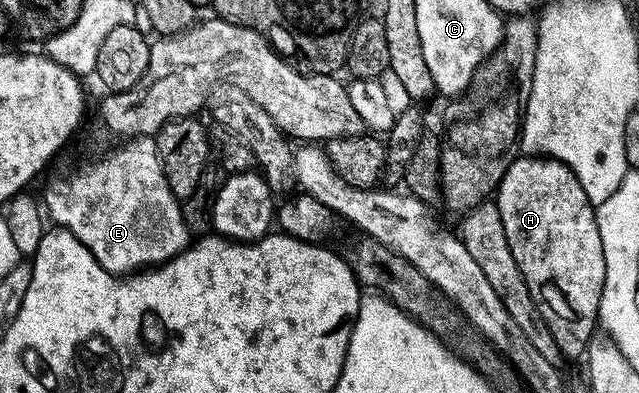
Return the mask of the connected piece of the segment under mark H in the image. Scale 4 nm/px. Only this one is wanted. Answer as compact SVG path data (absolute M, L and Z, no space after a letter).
M520 155L500 180L494 194L494 202L501 212L507 242L518 269L529 287L530 295L548 325L554 342L565 358L585 356L588 342L598 327L600 300L606 277L606 255L602 251L602 235L598 235L596 206L586 199L582 183L570 171L570 167L552 157Z

